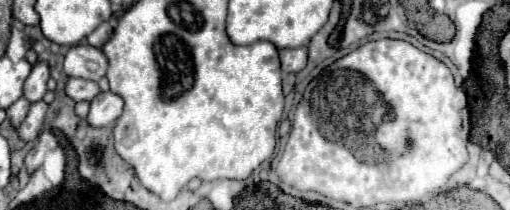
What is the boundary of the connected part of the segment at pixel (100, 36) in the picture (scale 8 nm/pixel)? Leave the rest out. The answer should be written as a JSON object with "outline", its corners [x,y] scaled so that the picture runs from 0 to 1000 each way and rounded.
{"outline":[[[198,110],[175,176],[171,176],[171,205],[175,214],[186,214],[186,224],[202,224],[210,205],[210,186],[218,176],[218,148],[222,129],[214,110]]]}

